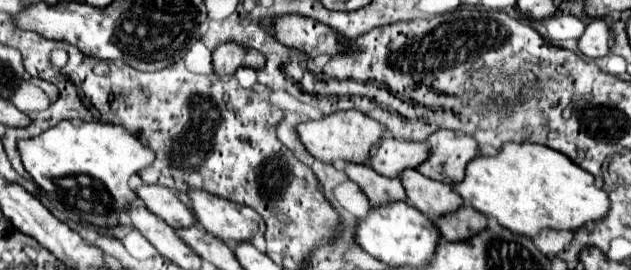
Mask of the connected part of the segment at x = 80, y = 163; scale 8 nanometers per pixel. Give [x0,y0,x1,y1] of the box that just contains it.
[18,121,154,213]

